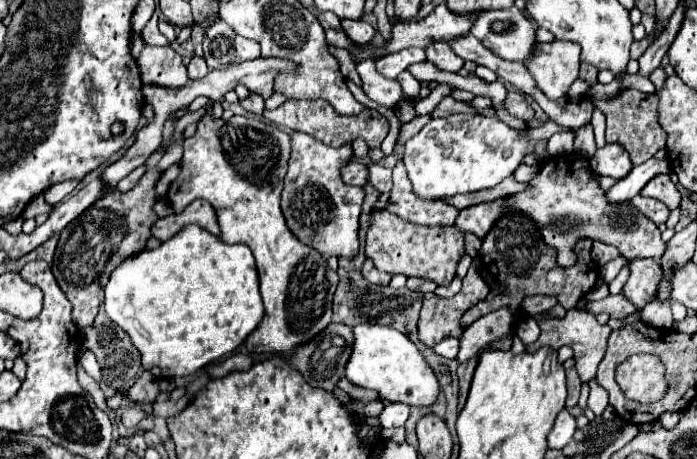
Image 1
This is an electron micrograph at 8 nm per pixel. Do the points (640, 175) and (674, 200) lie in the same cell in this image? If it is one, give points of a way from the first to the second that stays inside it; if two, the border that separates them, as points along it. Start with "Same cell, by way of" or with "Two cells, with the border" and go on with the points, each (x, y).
Two cells, with the border (640, 195), (641, 190), (645, 187), (645, 184), (647, 184), (647, 182), (650, 182), (653, 178), (655, 178), (655, 176), (669, 175)

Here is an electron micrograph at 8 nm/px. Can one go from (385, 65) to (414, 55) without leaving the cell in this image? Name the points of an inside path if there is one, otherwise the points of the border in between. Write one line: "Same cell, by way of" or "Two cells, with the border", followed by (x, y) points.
Same cell, by way of (402, 64)

